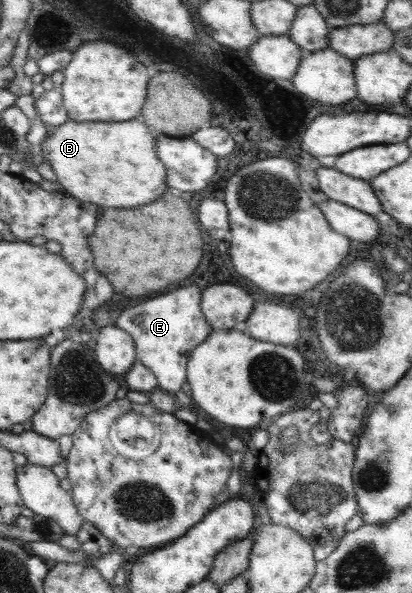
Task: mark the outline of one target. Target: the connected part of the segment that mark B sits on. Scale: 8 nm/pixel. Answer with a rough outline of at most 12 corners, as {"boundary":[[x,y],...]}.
{"boundary":[[76,122],[42,142],[70,196],[140,206],[164,190],[146,124]]}

